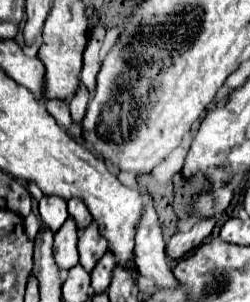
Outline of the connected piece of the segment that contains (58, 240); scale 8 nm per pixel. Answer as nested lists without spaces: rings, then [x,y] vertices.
[[[67,219],[63,227],[55,233],[55,243],[53,243],[53,255],[59,269],[69,271],[71,267],[79,265],[77,239],[79,239],[77,225],[73,223],[73,219]]]

